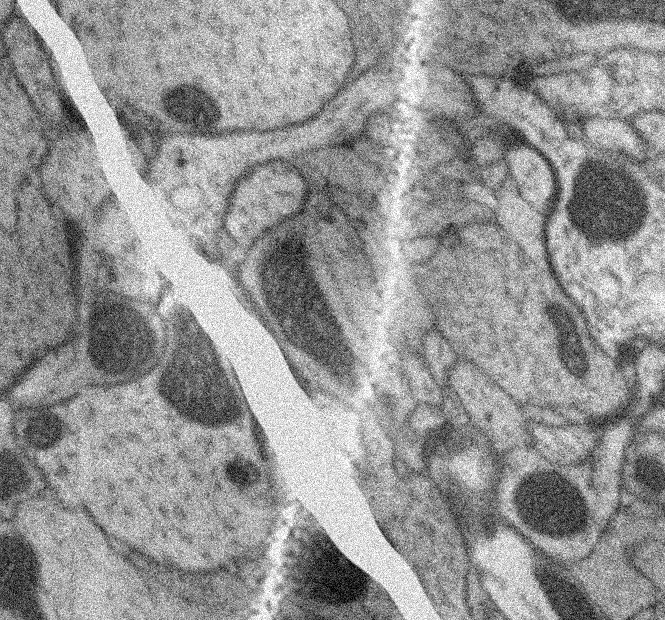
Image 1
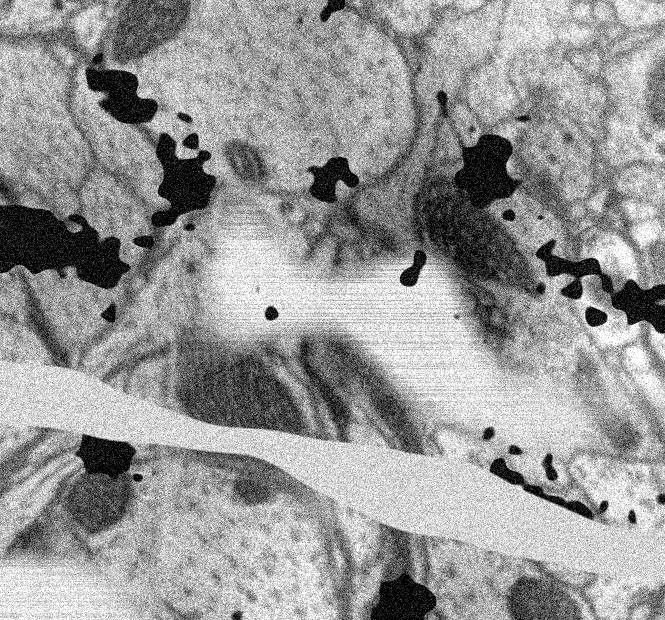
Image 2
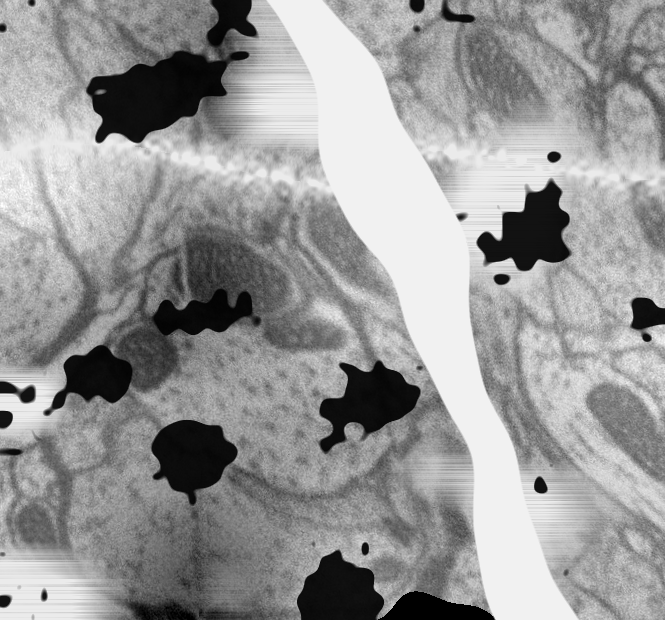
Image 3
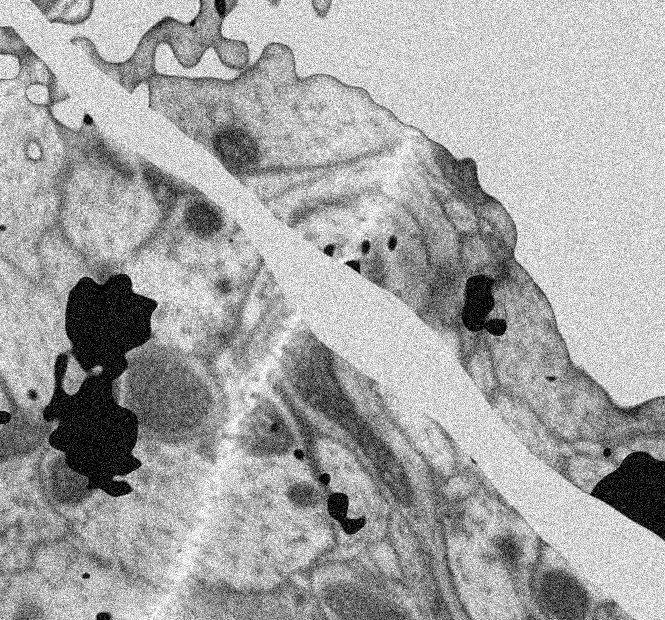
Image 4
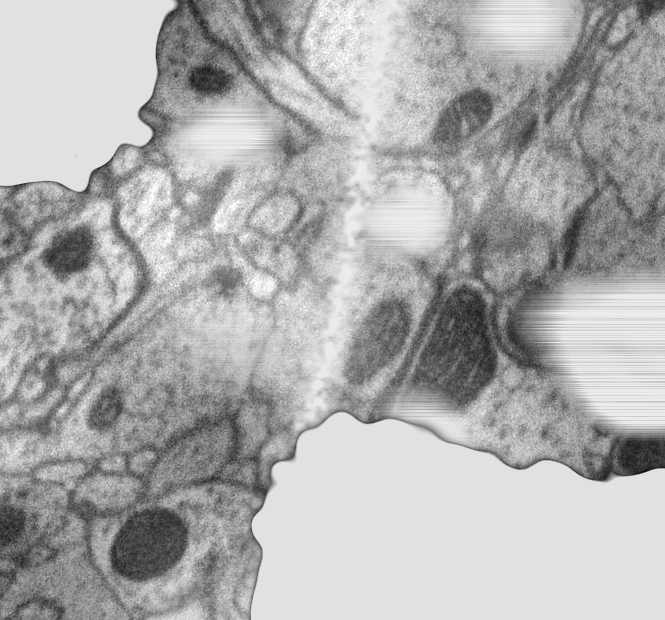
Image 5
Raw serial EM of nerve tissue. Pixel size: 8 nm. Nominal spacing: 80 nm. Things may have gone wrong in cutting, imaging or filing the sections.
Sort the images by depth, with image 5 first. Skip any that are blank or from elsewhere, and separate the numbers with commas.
5, 1, 4, 3, 2

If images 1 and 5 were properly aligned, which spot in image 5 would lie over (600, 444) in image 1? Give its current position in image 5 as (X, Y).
(92, 485)

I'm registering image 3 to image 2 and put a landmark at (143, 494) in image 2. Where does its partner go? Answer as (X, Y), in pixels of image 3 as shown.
(180, 345)

